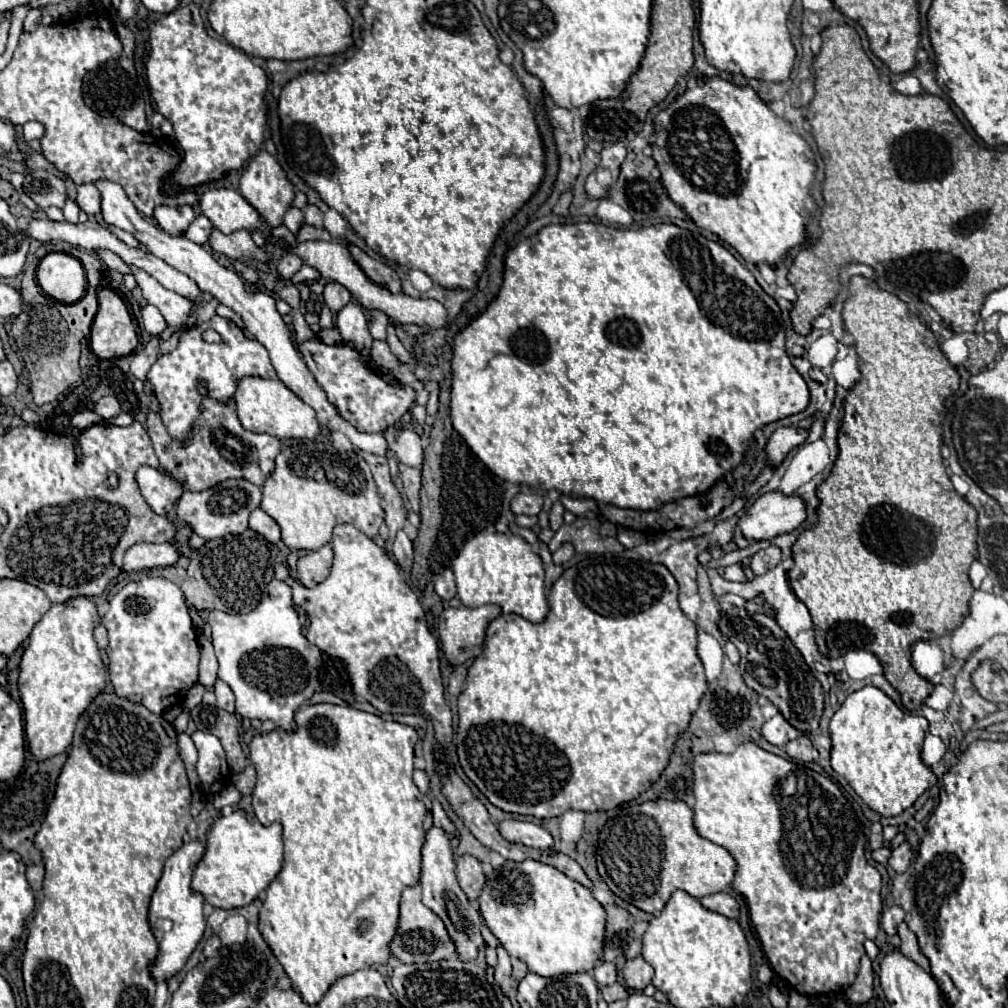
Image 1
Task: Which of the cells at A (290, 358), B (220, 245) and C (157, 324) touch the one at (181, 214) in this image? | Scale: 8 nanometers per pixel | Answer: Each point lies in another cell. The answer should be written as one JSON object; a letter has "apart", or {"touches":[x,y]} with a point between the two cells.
{"A":{"touches":[163,229]},"B":"apart","C":"apart"}

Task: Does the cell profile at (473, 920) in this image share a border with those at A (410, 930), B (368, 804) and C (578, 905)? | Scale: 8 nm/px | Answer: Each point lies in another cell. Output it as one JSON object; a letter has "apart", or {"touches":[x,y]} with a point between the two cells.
{"A":{"touches":[437,917]},"B":{"touches":[421,857]},"C":{"touches":[481,915]}}

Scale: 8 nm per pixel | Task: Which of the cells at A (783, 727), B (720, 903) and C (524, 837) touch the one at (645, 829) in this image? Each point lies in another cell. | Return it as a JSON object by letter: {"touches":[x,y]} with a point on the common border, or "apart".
{"A":"apart","B":{"touches":[712,893]},"C":"apart"}

